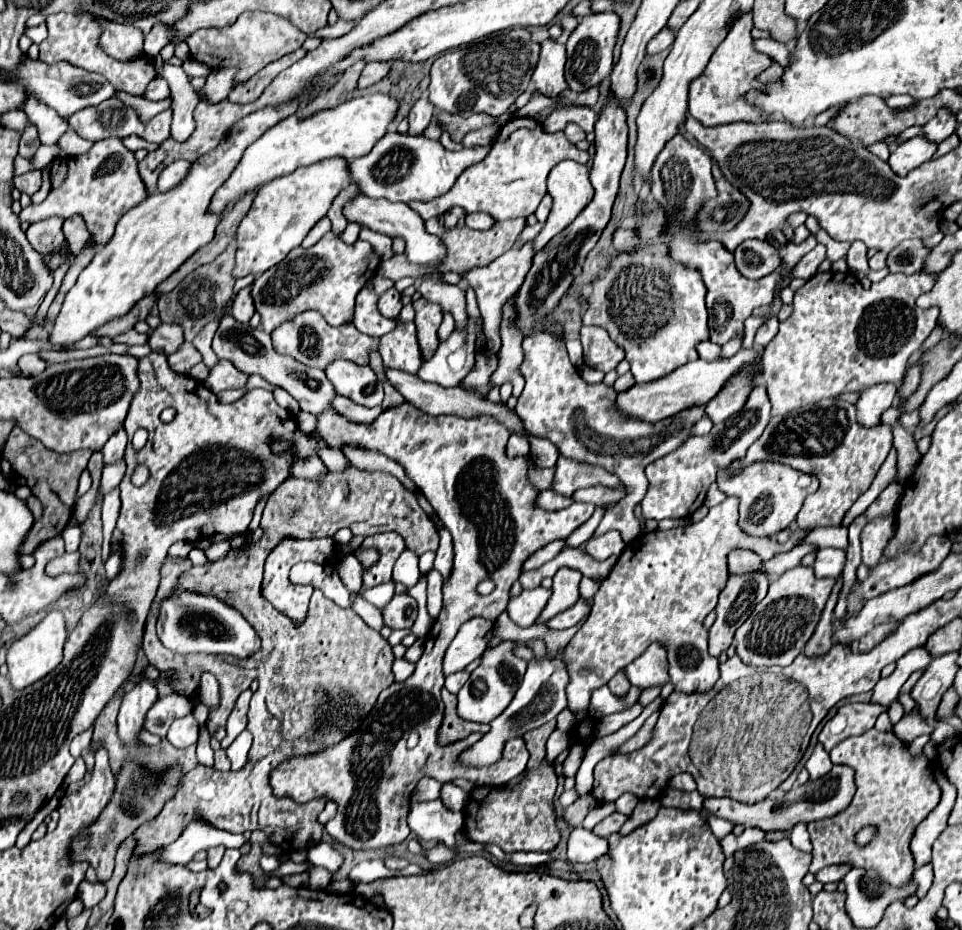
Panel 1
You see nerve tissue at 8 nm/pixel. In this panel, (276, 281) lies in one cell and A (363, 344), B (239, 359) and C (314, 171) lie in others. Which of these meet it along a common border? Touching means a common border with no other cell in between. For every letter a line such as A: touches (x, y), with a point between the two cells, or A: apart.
A: touches (315, 311)
B: touches (263, 330)
C: touches (279, 262)

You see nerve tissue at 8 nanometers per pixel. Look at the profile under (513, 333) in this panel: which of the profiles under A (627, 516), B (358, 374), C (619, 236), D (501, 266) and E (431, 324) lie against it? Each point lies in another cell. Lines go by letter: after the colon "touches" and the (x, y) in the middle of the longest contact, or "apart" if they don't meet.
A: touches (521, 364)
B: apart
C: apart
D: touches (501, 322)
E: apart

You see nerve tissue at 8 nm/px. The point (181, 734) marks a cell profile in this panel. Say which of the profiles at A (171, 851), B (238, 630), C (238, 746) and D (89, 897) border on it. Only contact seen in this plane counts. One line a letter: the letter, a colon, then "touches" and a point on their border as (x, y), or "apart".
A: apart
B: apart
C: apart
D: apart

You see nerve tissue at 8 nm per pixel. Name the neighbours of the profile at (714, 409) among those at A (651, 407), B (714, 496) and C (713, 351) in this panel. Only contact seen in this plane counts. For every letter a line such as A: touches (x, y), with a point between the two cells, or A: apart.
A: touches (721, 389)
B: apart
C: apart

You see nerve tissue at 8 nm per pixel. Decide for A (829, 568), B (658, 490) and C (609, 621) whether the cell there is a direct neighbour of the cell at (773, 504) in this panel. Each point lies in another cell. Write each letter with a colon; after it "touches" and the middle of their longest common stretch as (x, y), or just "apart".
A: apart
B: touches (726, 468)
C: touches (738, 523)

